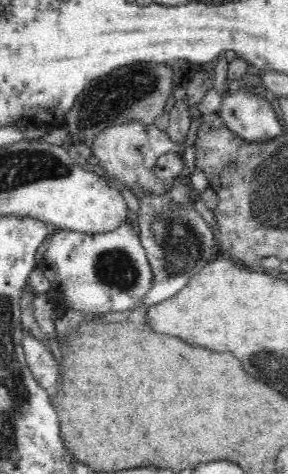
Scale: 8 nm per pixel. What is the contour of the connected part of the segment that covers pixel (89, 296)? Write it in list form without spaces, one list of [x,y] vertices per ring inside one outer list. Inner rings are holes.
[[[128,223],[104,233],[57,229],[41,268],[51,282],[46,294],[58,318],[68,309],[85,315],[90,311],[100,315],[102,311],[130,310],[140,306],[154,287],[154,270],[142,244],[140,230]]]

